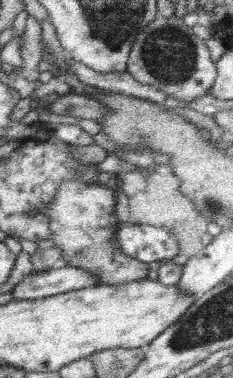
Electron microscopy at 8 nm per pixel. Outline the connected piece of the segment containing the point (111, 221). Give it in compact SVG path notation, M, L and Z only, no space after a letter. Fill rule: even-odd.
M69 180L63 182L55 201L50 204L48 209L48 216L51 220L50 230L52 231L52 236L49 239L63 250L62 259L68 262L67 266L83 268L93 273L93 275L97 275L99 284L103 285L117 285L137 281L147 277L150 270L149 264L122 254L114 244L114 233L118 230L114 226L118 223L117 219L112 216L116 208L116 201L115 194L106 186L100 184L85 185L77 180Z

